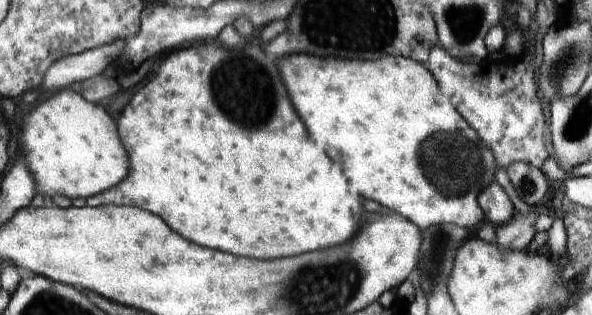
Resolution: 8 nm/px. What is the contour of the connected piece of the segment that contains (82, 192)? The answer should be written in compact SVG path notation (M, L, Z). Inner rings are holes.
M68 89L54 94L24 118L22 129L23 156L34 179L35 195L51 197L90 198L110 190L128 176L128 155L118 136L118 122L106 112L104 106L90 103L81 94Z

